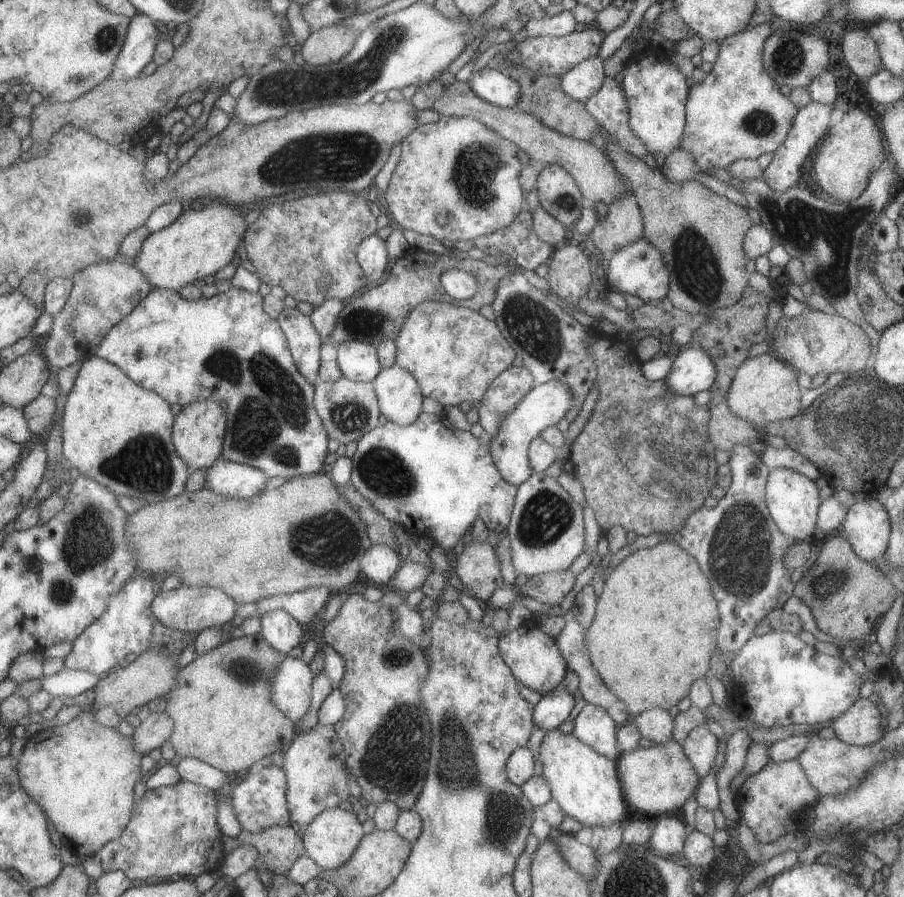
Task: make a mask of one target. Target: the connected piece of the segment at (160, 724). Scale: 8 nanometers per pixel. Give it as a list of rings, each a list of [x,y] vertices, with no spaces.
[[[150,711],[148,716],[134,728],[131,736],[134,749],[145,755],[153,748],[159,748],[172,733],[174,724],[169,715],[163,711]]]

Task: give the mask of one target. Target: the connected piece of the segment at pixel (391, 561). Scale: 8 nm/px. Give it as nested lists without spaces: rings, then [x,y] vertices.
[[[371,545],[360,557],[360,570],[371,582],[387,587],[399,568],[397,548],[389,545]]]

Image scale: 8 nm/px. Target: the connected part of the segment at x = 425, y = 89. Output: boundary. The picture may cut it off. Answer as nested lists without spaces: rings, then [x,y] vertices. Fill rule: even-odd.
[[[436,80],[421,84],[413,96],[408,99],[414,109],[433,109],[437,114],[448,117],[471,117],[482,125],[494,130],[501,138],[506,138],[528,154],[528,158],[536,164],[559,165],[574,179],[583,197],[593,202],[604,202],[608,205],[625,192],[630,192],[628,184],[615,170],[610,158],[588,141],[574,139],[546,126],[543,126],[534,116],[521,112],[516,107],[498,107],[479,95],[476,95],[466,81],[454,81],[450,85],[441,86]]]

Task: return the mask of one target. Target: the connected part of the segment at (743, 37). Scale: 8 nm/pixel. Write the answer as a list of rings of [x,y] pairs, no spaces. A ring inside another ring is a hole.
[[[765,21],[753,26],[751,30],[741,31],[718,41],[718,55],[711,71],[701,82],[688,88],[684,106],[685,124],[678,148],[689,154],[702,173],[708,174],[713,166],[725,169],[739,158],[756,159],[765,152],[774,152],[783,142],[798,109],[793,106],[789,97],[781,94],[779,85],[766,73],[762,61],[765,39],[781,29],[781,24]]]

